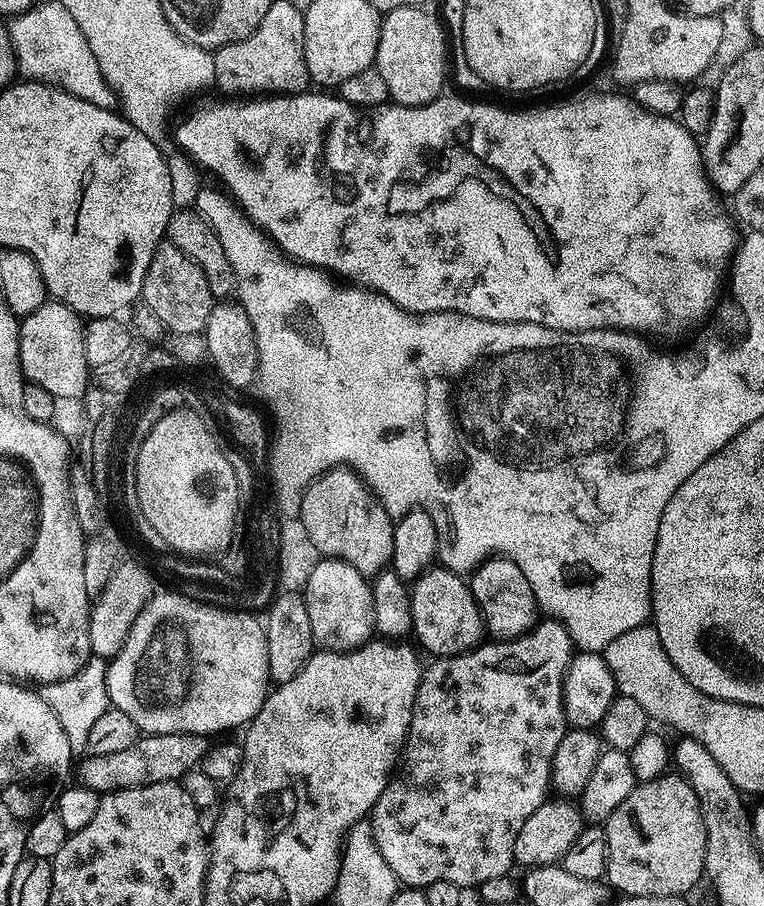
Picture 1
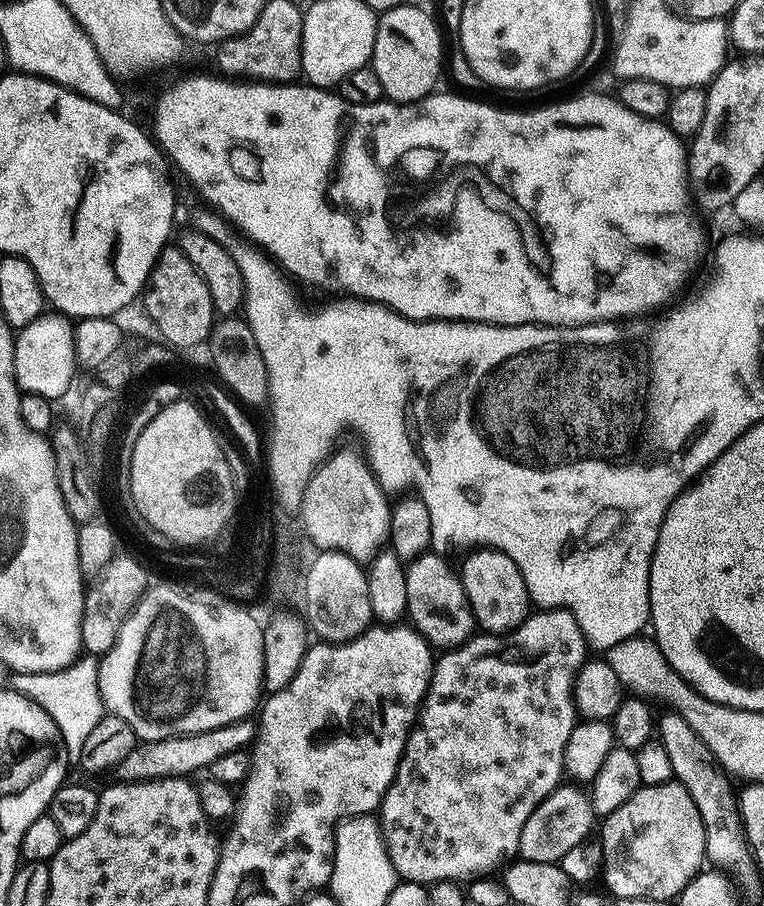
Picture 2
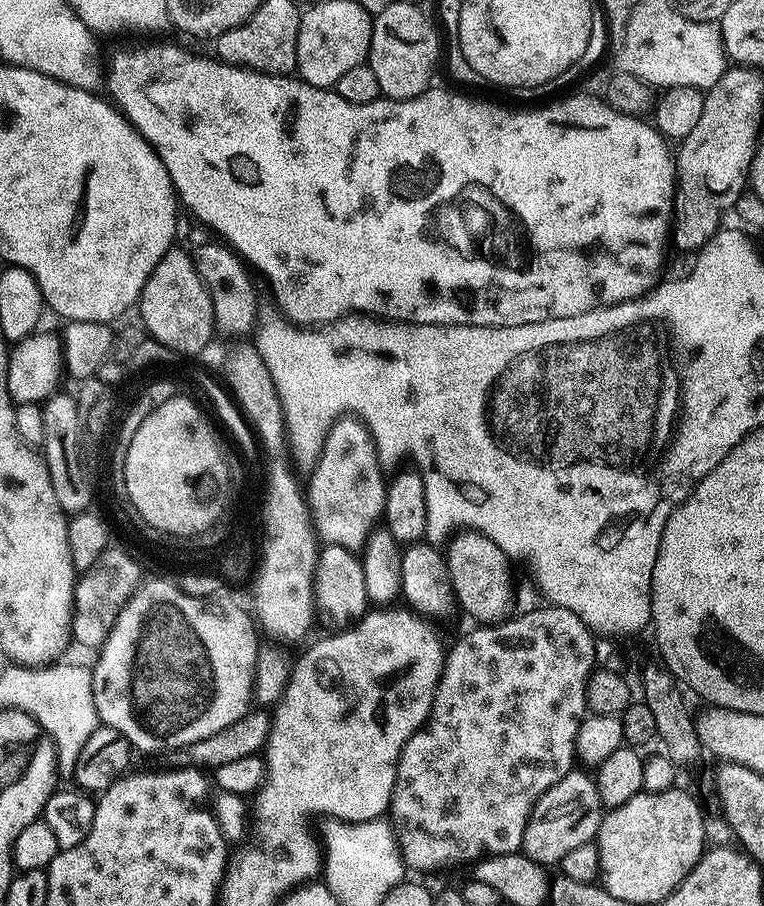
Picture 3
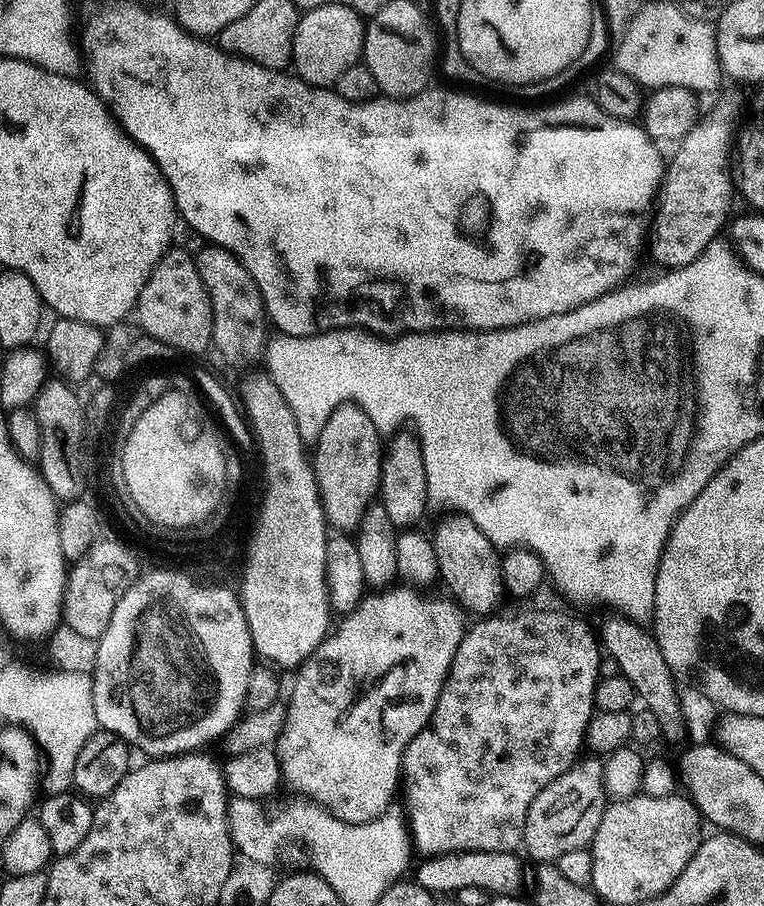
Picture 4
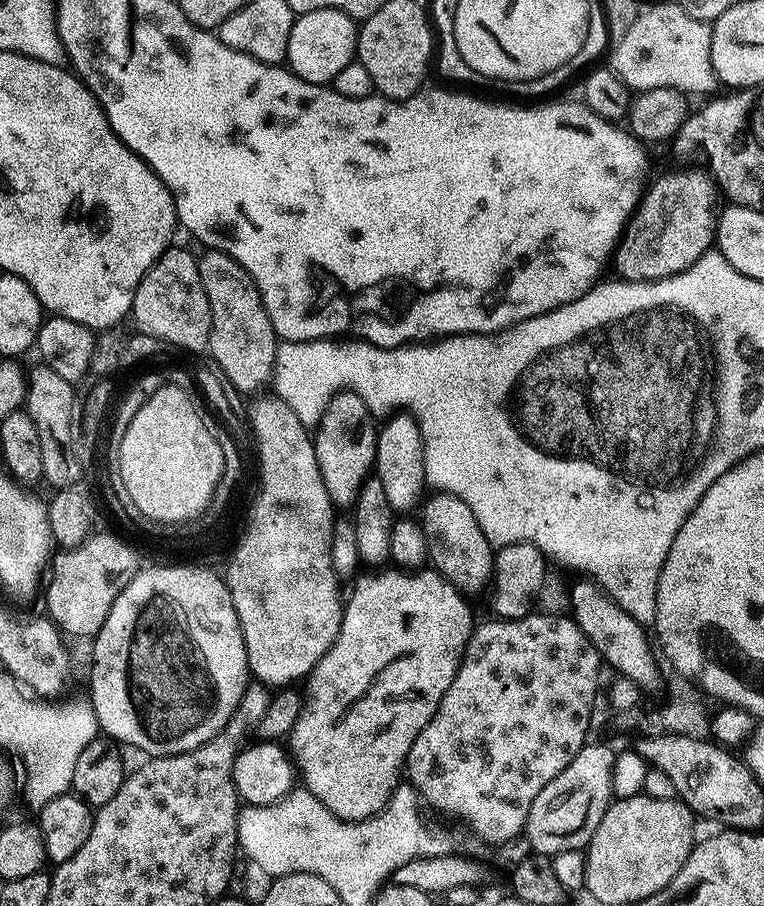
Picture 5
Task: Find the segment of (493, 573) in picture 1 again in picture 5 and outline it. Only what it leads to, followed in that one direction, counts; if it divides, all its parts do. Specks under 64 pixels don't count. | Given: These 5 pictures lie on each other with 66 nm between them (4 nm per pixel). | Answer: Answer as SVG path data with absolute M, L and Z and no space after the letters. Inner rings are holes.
M443 490L433 491L423 501L423 508L422 523L428 546L427 559L431 567L448 577L457 588L469 593L478 591L483 584L485 587L491 581L494 571L494 546L486 534L482 534L482 526L478 526L474 510L470 510L462 498Z

